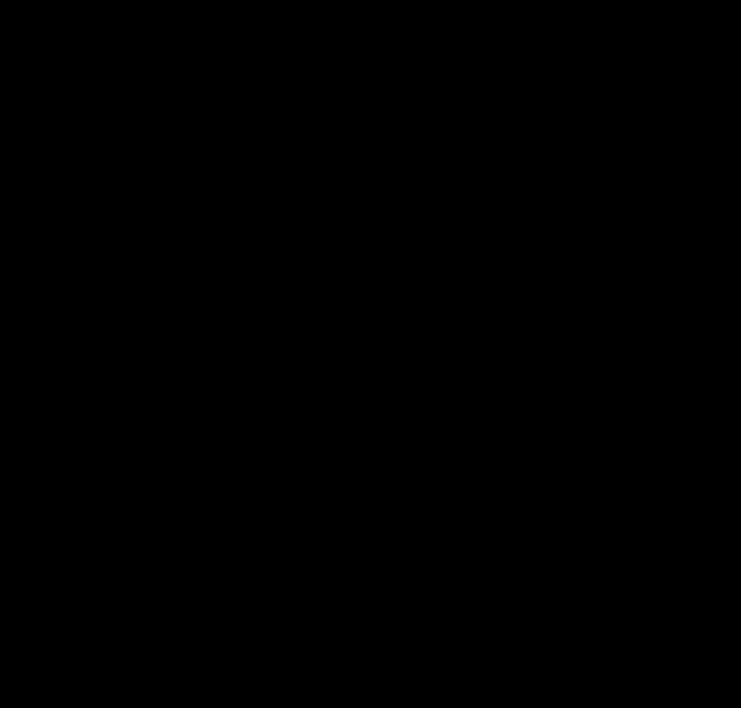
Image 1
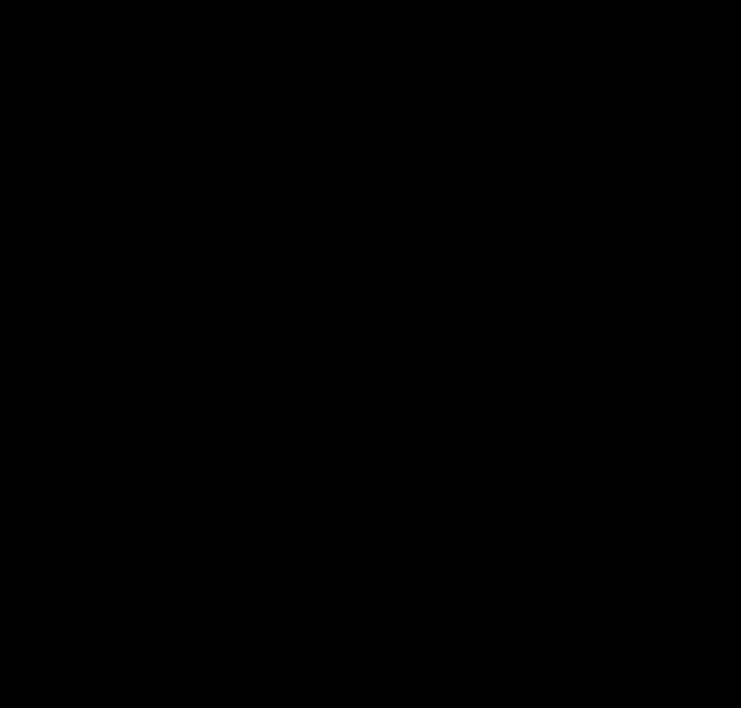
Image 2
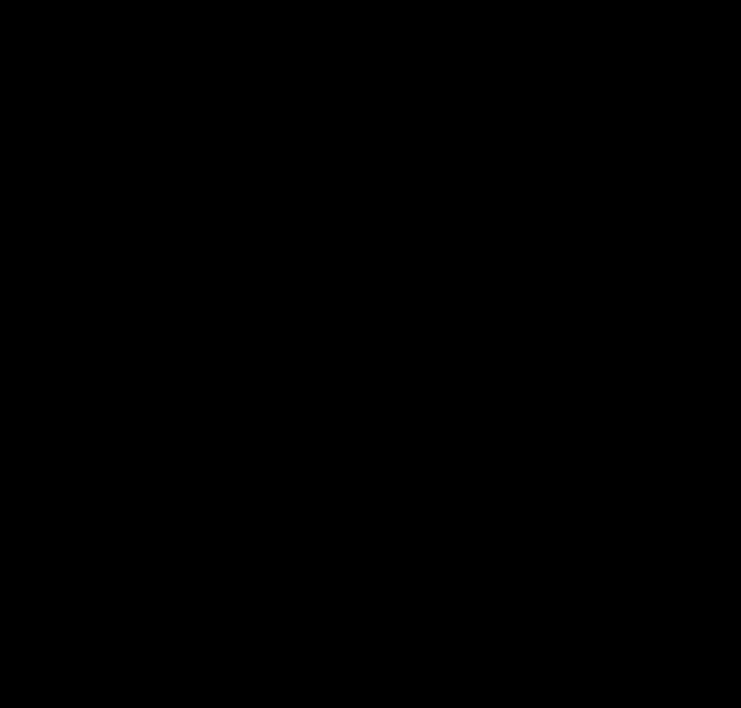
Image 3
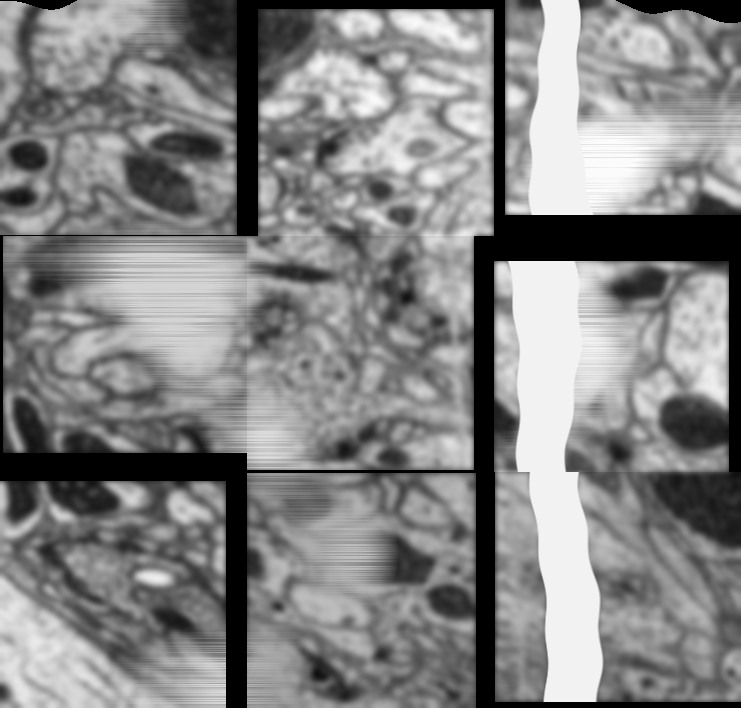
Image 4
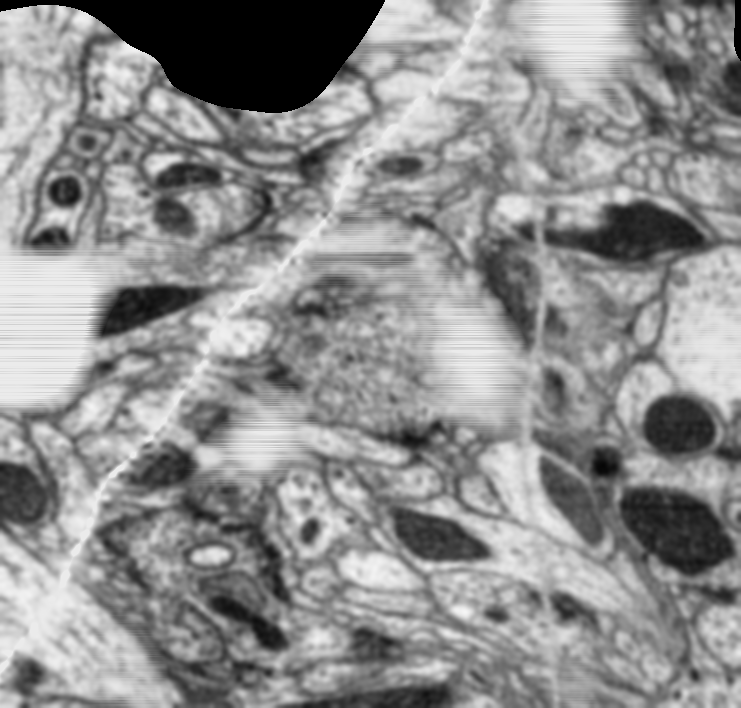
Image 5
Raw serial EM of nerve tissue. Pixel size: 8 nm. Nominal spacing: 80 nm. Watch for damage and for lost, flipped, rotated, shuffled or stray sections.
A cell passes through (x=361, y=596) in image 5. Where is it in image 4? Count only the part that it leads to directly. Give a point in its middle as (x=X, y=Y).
(x=359, y=645)

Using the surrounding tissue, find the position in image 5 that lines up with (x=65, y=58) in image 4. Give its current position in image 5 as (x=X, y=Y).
(x=106, y=88)

